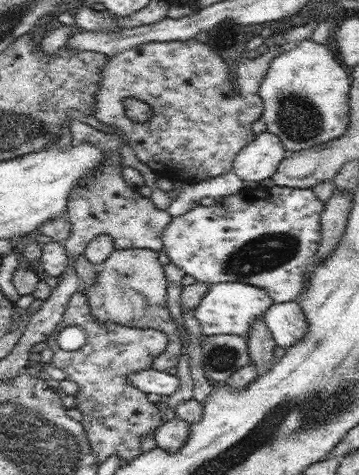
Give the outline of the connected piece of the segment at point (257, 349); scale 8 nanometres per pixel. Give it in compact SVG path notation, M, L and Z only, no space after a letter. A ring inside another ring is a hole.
M258 319L252 323L248 336L247 347L251 363L257 368L259 374L264 374L271 369L275 362L279 361L274 356L277 344L263 319Z

